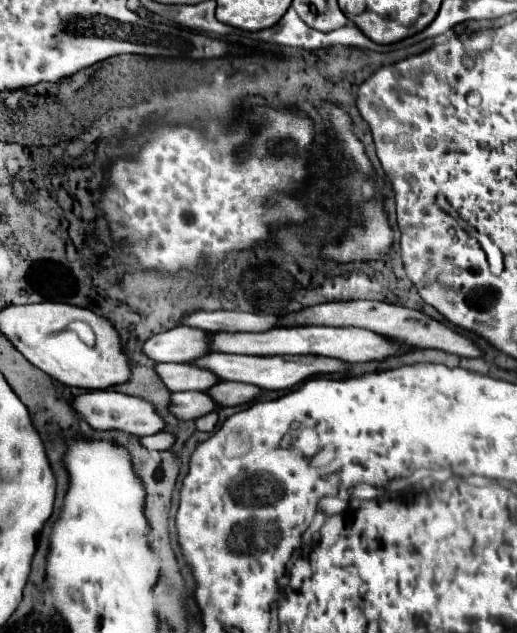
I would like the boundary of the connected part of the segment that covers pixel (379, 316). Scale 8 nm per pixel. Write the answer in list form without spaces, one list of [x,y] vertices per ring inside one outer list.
[[[374,300],[316,304],[316,306],[280,316],[280,324],[282,326],[312,326],[314,324],[314,326],[344,326],[344,328],[354,326],[354,328],[372,330],[372,332],[376,332],[384,338],[390,338],[394,342],[400,342],[408,348],[438,348],[438,350],[458,354],[458,356],[468,356],[468,358],[482,356],[482,352],[472,342],[468,342],[464,336],[456,334],[448,326],[436,322],[434,318],[430,318],[418,310],[410,310],[410,308],[386,304],[386,302],[374,302]]]

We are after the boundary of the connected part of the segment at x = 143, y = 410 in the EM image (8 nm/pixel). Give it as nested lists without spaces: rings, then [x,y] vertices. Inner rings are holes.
[[[92,390],[82,392],[76,398],[72,398],[70,406],[82,416],[82,420],[94,428],[94,430],[122,430],[134,436],[150,436],[162,430],[162,418],[154,412],[152,404],[146,404],[146,400],[136,396],[126,396],[114,390]]]

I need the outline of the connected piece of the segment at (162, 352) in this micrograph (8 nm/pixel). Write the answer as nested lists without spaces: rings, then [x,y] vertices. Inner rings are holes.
[[[176,326],[160,332],[144,342],[144,354],[154,362],[190,363],[198,356],[208,354],[208,332]]]

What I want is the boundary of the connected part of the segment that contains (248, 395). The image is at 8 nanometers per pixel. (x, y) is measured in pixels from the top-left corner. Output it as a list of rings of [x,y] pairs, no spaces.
[[[218,382],[212,388],[208,388],[206,394],[218,404],[218,408],[224,408],[224,406],[240,406],[254,400],[260,394],[260,388],[242,382]]]

